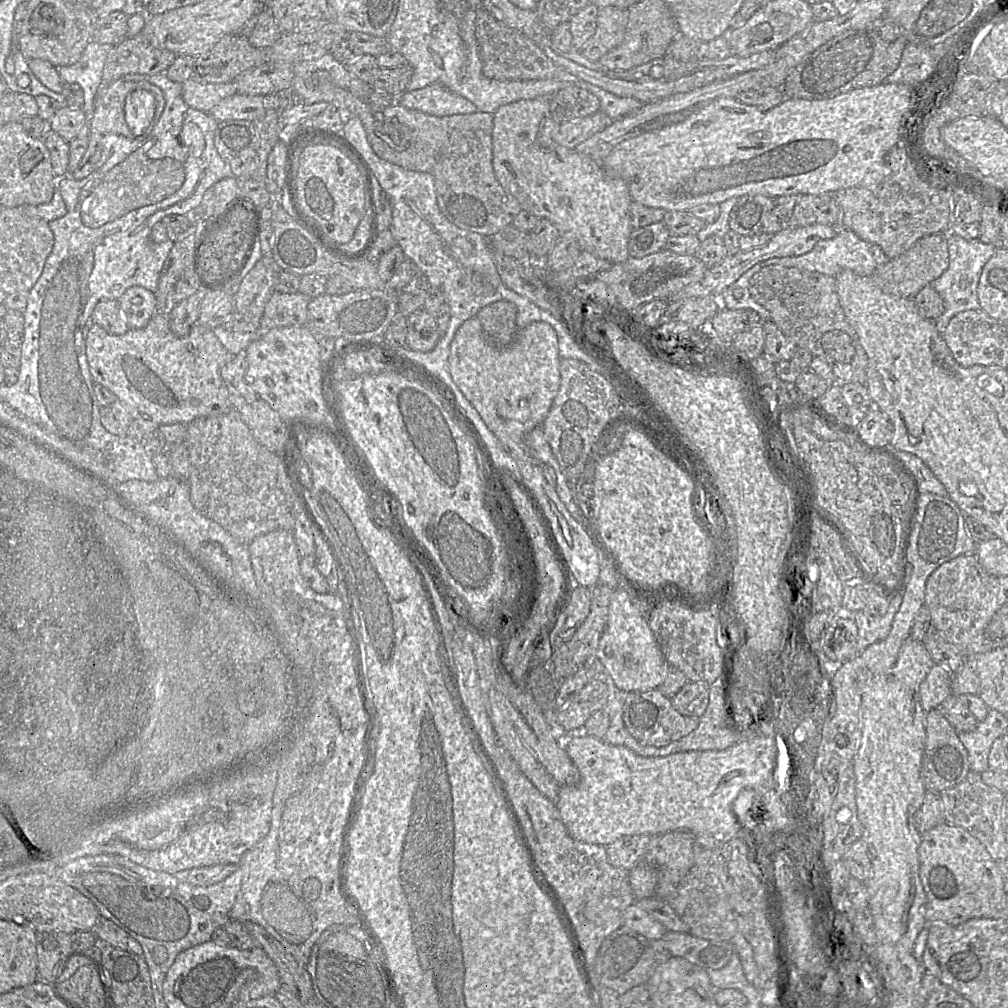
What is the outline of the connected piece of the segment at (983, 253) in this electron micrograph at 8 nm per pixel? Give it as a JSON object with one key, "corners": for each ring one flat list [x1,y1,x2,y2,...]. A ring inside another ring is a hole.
{"corners":[[947,234,949,266,945,272,929,285,941,296,944,305,943,313,934,320,942,334,952,317,966,310,980,309,977,288,982,269,996,250,996,246,984,243,979,239,968,240,957,234]]}

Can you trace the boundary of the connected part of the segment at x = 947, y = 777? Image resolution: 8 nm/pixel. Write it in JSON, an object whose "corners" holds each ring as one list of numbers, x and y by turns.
{"corners":[[939,709,926,713,926,745,922,759,922,780,927,791,942,793,961,783,968,775,968,752,957,731]]}

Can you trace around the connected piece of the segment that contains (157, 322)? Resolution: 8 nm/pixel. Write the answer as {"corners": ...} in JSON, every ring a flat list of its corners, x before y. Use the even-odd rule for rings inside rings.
{"corners":[[156,312,146,327,129,329,122,335,111,335,102,327,92,324,85,339,89,370,93,380,114,393,132,419,146,433,162,424,189,424,196,418,220,414,230,409,230,394,221,376,221,369,234,355,212,332,212,329,195,324,188,335,175,336,169,326,168,312]]}

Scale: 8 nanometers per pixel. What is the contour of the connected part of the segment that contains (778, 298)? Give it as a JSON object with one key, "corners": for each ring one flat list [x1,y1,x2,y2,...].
{"corners":[[769,265,753,275,748,289,753,300,769,311,771,321,791,342,807,349,831,367,836,383,866,384,867,355,840,305,835,277]]}

